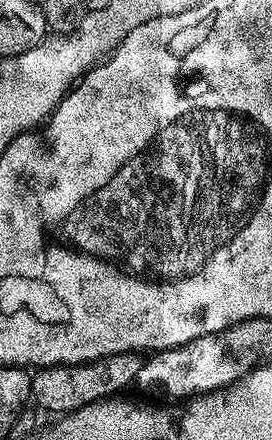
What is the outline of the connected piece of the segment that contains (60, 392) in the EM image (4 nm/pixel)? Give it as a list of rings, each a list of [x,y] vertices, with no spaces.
[[[118,354],[104,360],[90,362],[80,366],[61,366],[56,370],[41,370],[31,380],[31,400],[45,412],[64,414],[74,412],[97,400],[116,397],[128,384],[136,381],[143,363],[137,354]]]

